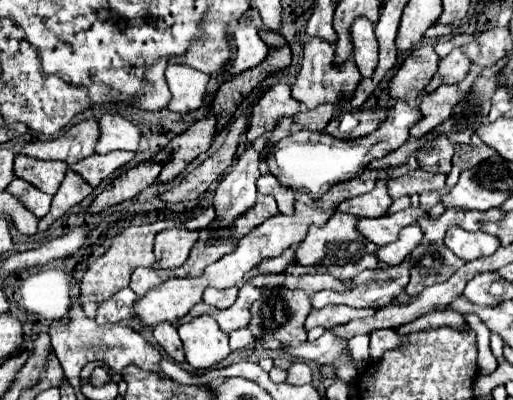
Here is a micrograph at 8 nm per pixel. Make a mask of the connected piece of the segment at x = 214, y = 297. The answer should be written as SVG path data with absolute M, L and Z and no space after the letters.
M237 286L227 288L227 290L217 290L217 288L207 288L203 294L203 302L215 308L229 308L237 300Z

